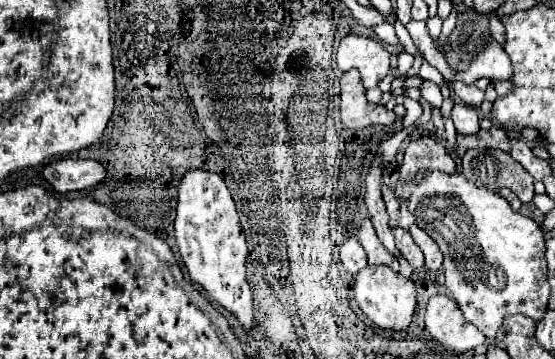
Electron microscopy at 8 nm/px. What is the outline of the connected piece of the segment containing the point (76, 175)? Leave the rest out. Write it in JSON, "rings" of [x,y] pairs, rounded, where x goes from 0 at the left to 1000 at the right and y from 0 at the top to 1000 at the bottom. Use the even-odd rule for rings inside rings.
{"rings":[[[103,446],[77,468],[81,501],[103,535],[132,535],[171,524],[193,496],[193,468],[175,446]]]}

